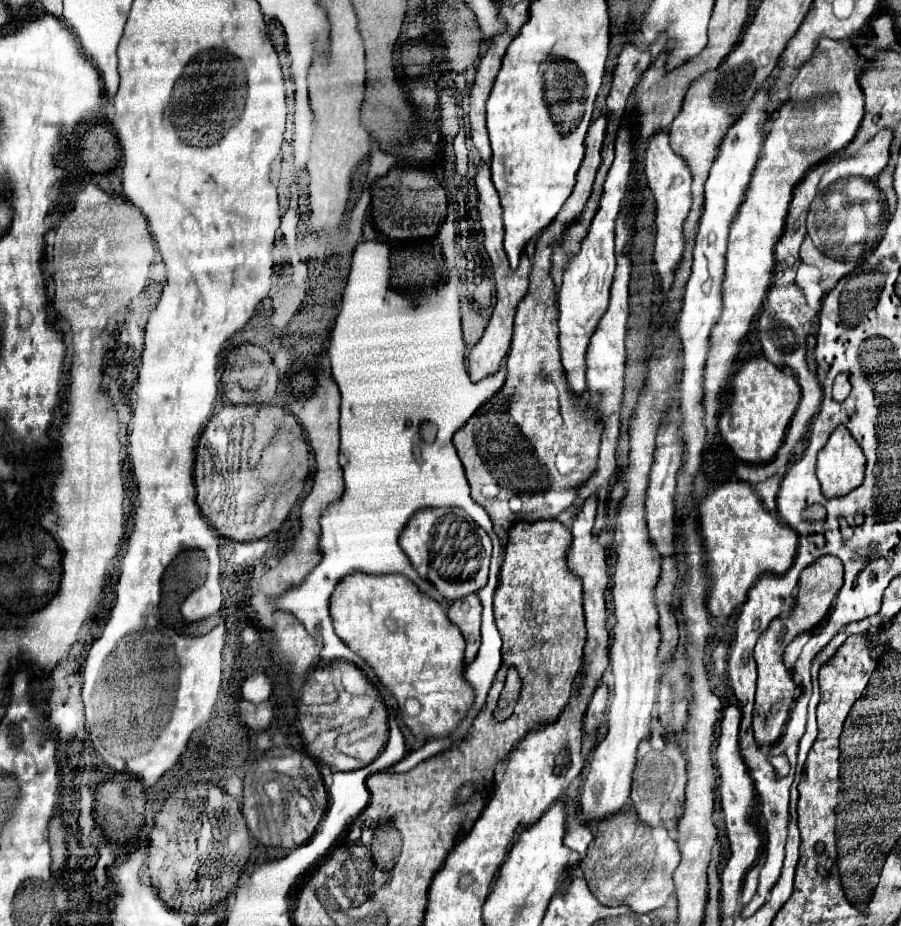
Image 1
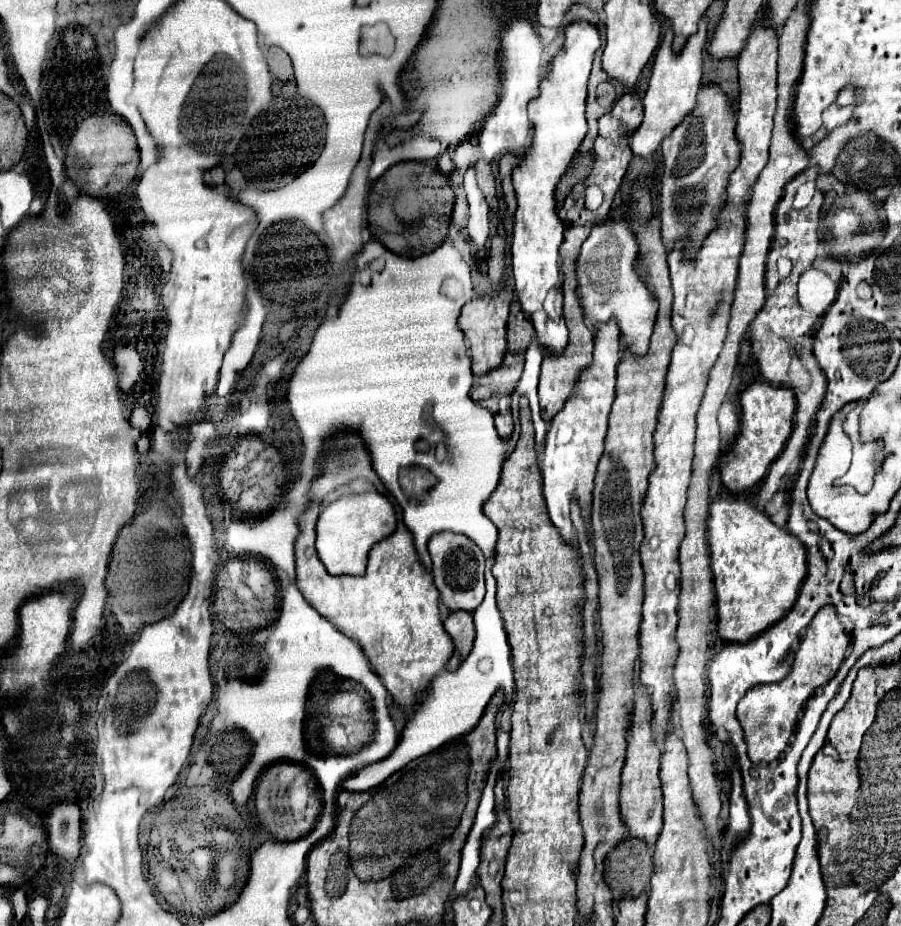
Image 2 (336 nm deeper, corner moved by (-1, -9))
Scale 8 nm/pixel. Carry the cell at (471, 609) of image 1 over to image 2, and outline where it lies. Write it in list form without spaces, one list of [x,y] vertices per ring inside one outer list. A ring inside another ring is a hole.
[[[451,612],[445,620],[445,630],[451,636],[455,648],[461,654],[461,660],[467,658],[467,654],[473,648],[473,640],[475,640],[475,626],[473,626],[473,616],[469,612]]]

